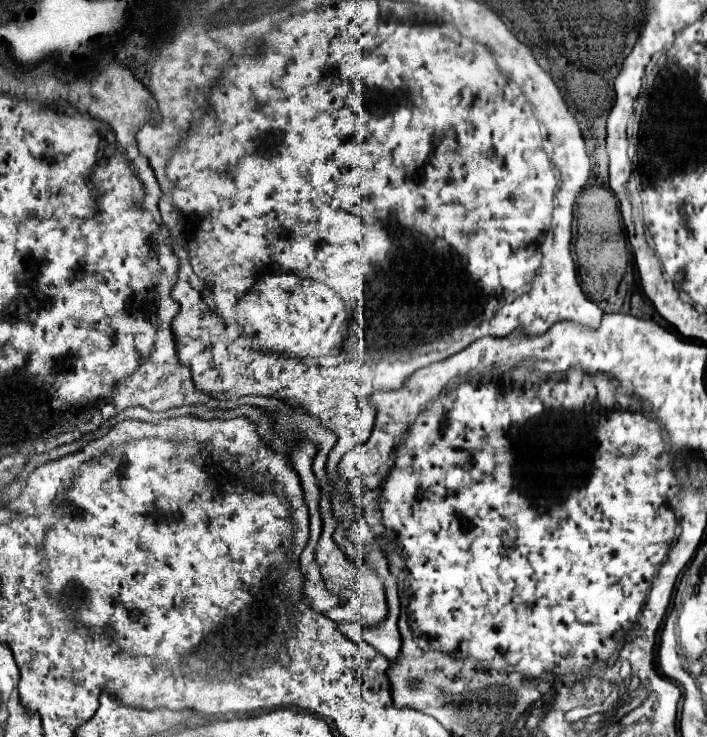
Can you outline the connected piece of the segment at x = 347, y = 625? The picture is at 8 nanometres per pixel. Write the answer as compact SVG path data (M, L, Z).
M338 622L338 626L340 626L340 632L344 636L352 638L352 640L356 640L356 628L358 628L360 630L360 636L364 640L364 624L360 624L360 622Z

